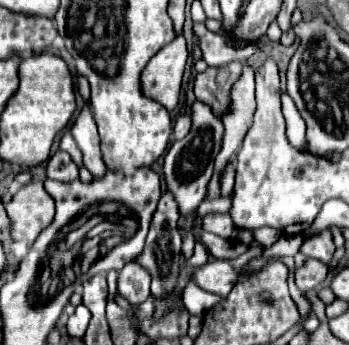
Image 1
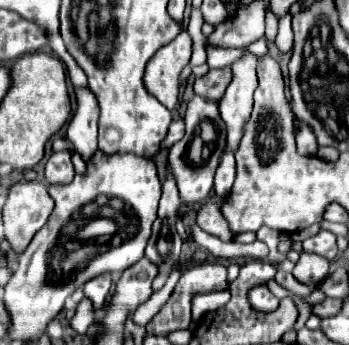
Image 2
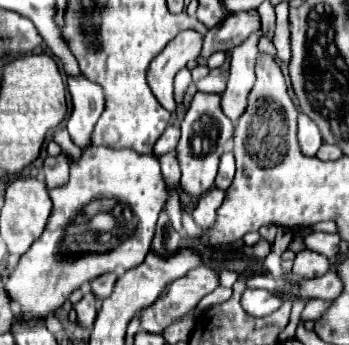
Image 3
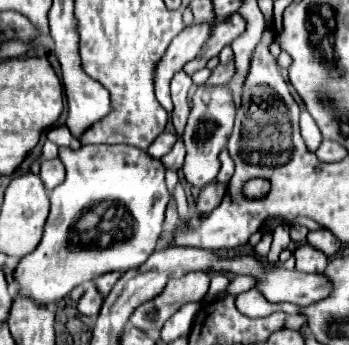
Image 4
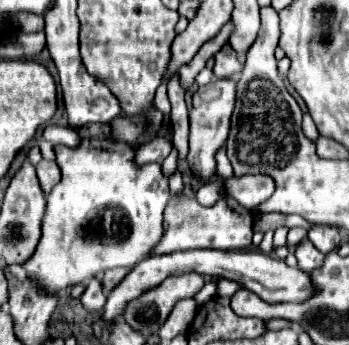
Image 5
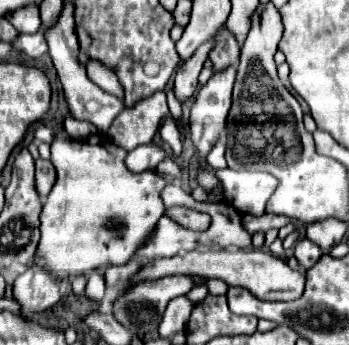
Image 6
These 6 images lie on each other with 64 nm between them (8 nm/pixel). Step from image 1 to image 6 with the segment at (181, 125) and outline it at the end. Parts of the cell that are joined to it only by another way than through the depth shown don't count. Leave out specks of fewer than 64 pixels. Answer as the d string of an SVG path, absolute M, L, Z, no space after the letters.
M144 144L144 146L130 150L124 162L126 162L126 168L132 172L146 172L146 170L154 170L164 156L166 156L166 152L160 146Z

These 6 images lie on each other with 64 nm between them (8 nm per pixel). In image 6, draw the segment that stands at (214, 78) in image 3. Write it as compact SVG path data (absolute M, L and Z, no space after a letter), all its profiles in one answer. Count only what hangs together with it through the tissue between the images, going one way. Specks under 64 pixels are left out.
M226 26L222 28L222 32L218 32L214 36L214 40L216 40L216 46L208 54L208 58L214 64L214 70L222 70L230 64L238 64L240 46L238 46L238 40L234 38L234 34Z

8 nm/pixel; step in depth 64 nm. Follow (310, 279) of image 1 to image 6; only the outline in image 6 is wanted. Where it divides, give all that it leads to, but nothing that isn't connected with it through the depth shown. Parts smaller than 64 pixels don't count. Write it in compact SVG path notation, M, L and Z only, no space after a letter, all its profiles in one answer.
M302 238L296 242L296 258L304 270L312 268L320 256L322 256L322 252L320 252L320 248L316 248L316 244L312 244L312 240Z

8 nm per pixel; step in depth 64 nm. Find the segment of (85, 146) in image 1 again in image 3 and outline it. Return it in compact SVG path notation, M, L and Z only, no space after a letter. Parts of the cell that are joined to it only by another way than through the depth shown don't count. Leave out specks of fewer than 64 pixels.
M68 76L68 92L72 98L72 114L66 128L72 140L84 148L90 144L92 128L104 112L104 90L84 76Z

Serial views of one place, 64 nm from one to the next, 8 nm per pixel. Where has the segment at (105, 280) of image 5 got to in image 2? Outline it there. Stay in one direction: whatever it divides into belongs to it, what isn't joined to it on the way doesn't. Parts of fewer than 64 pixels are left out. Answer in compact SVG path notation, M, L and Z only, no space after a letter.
M100 274L100 276L96 276L94 280L86 282L86 286L84 286L84 296L94 302L96 310L102 308L104 300L106 300L110 288L112 288L112 284L114 284L114 276L112 276L112 274Z

